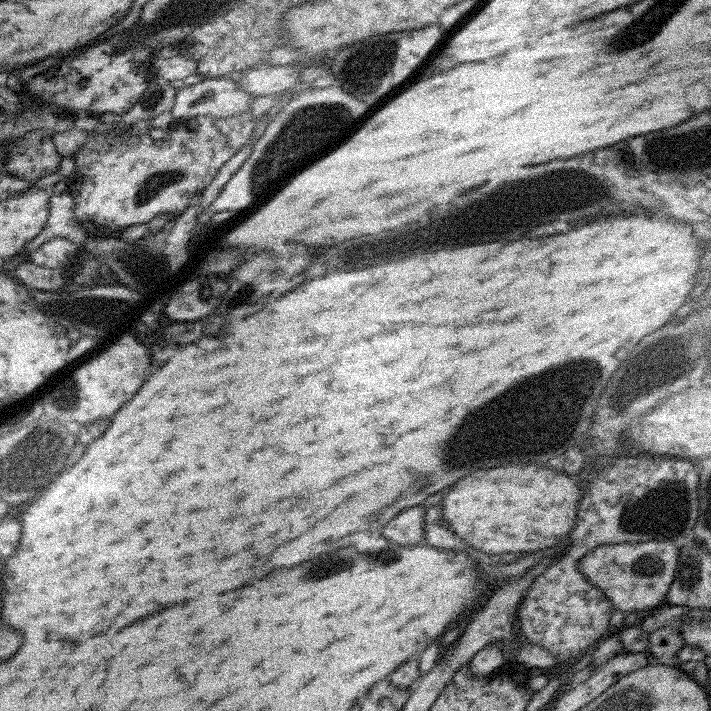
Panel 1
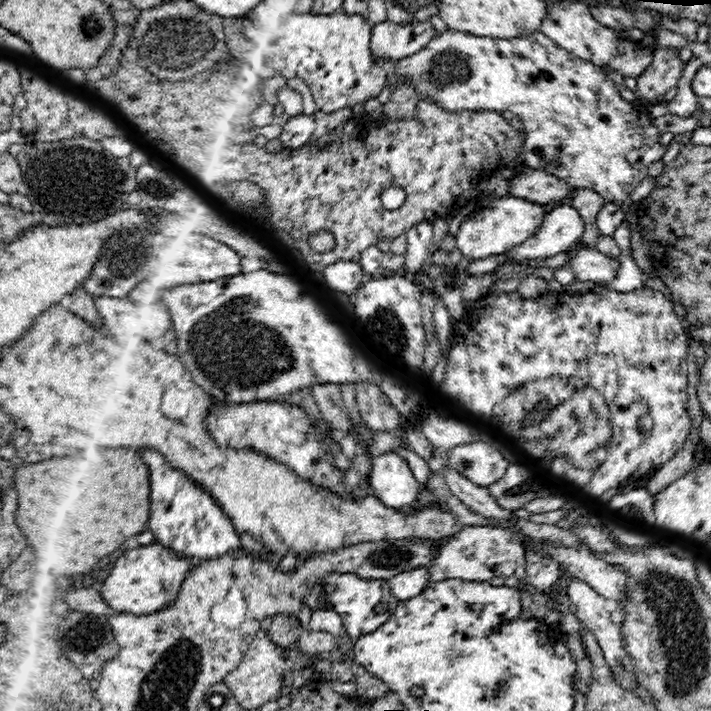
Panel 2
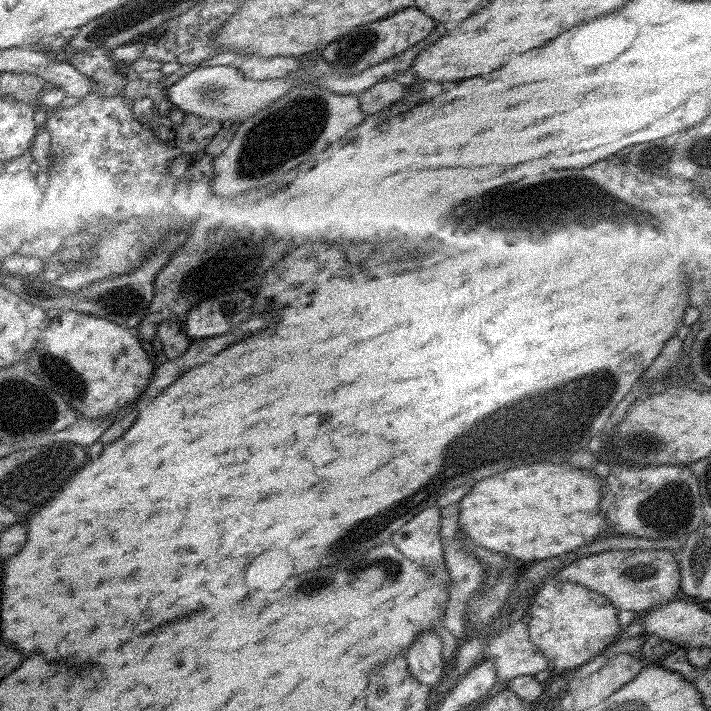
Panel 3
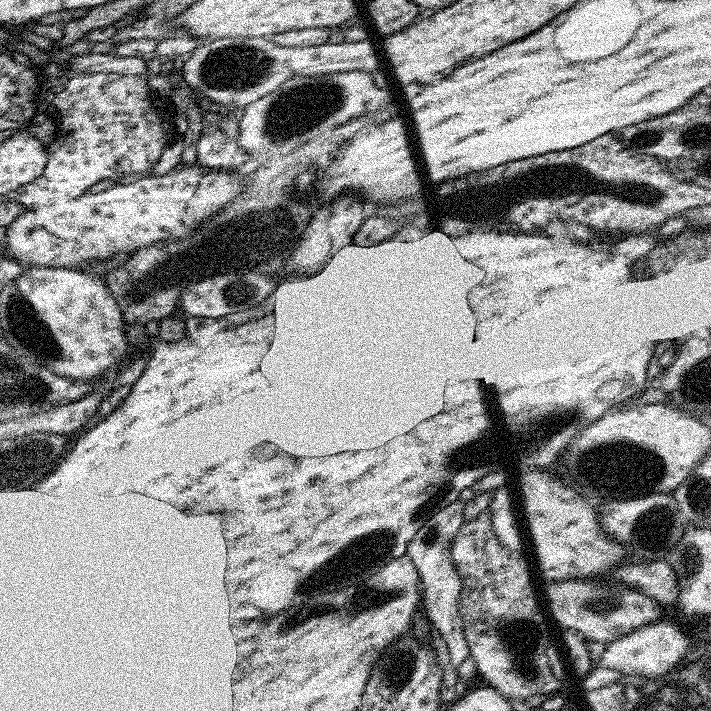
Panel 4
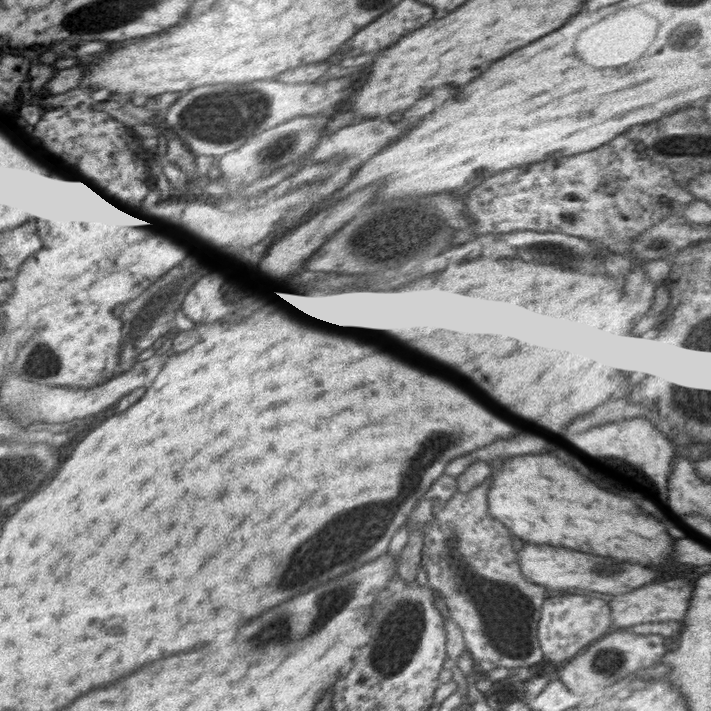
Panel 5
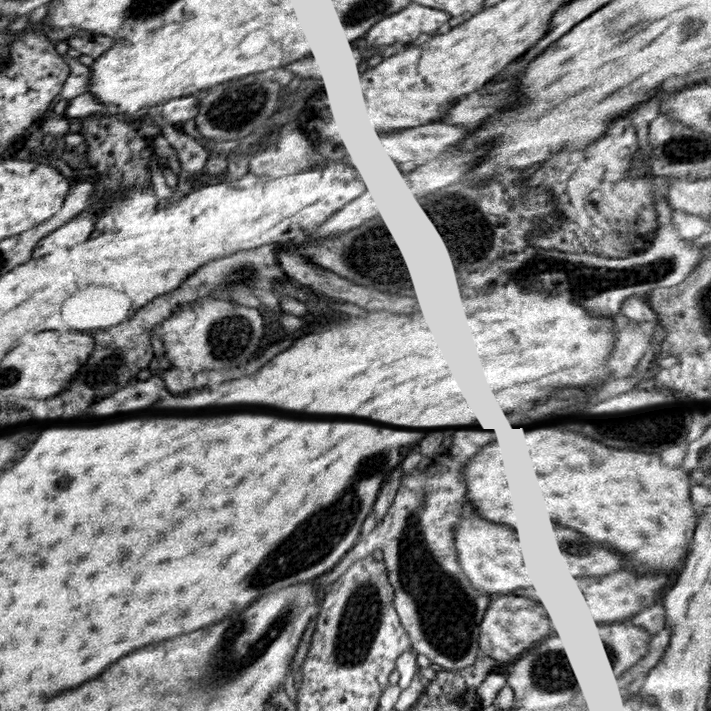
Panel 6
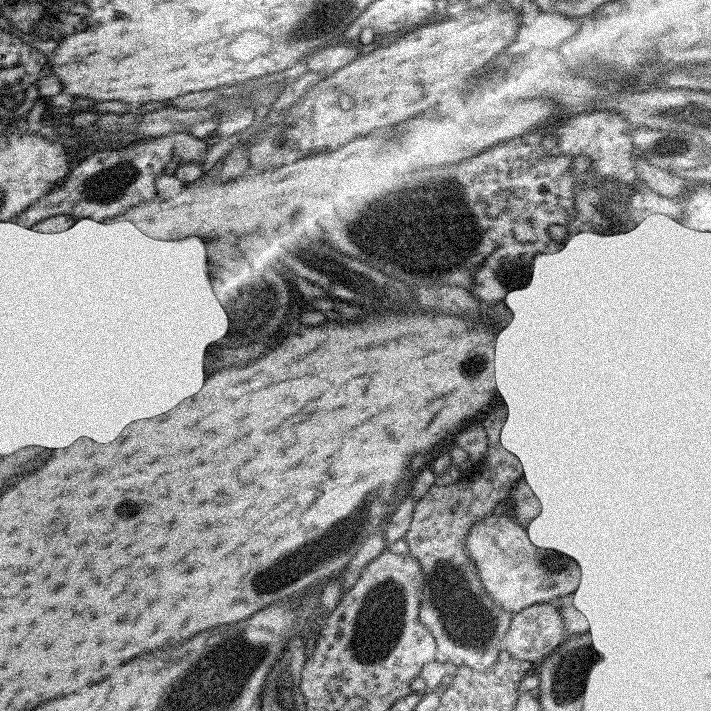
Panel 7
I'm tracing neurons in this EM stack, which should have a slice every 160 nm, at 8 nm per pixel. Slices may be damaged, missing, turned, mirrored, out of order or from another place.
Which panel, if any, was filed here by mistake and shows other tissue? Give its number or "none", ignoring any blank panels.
2

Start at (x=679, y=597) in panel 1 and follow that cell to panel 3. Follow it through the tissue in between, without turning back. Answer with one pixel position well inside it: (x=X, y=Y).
(x=706, y=560)

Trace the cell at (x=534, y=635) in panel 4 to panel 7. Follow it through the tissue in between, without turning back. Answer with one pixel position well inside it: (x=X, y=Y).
(x=469, y=629)

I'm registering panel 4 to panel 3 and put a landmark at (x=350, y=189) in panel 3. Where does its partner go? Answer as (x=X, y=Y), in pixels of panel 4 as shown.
(x=371, y=162)

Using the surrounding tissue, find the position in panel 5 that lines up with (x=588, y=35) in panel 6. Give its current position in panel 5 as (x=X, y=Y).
(x=578, y=40)

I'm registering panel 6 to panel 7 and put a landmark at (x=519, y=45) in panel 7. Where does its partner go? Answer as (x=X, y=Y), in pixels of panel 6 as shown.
(x=533, y=43)

